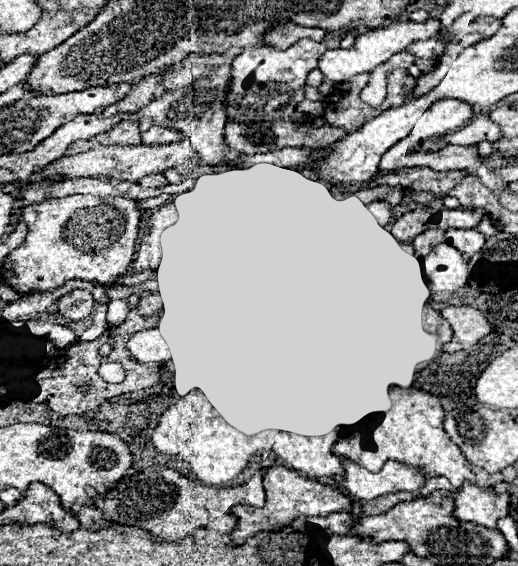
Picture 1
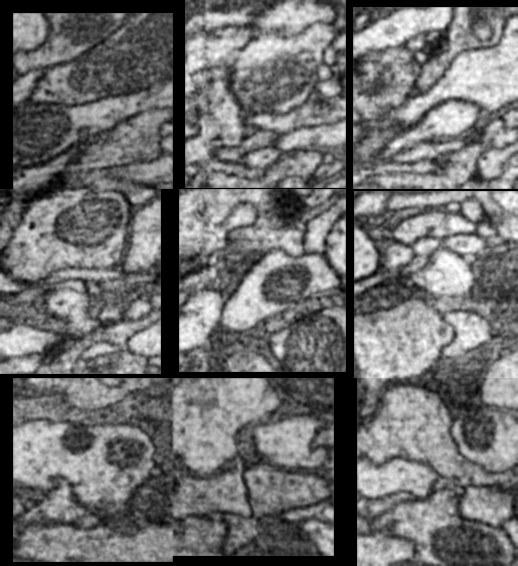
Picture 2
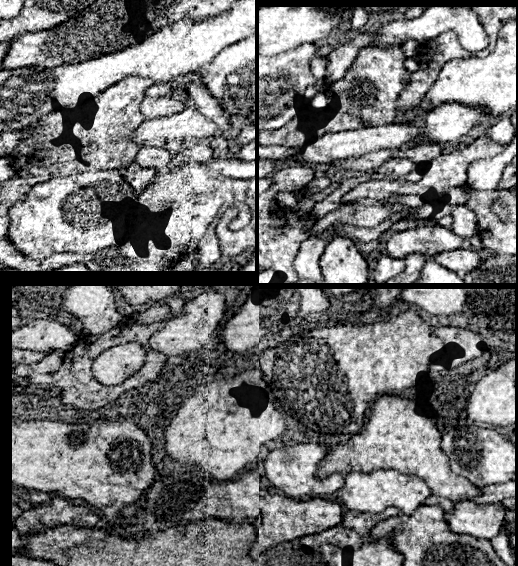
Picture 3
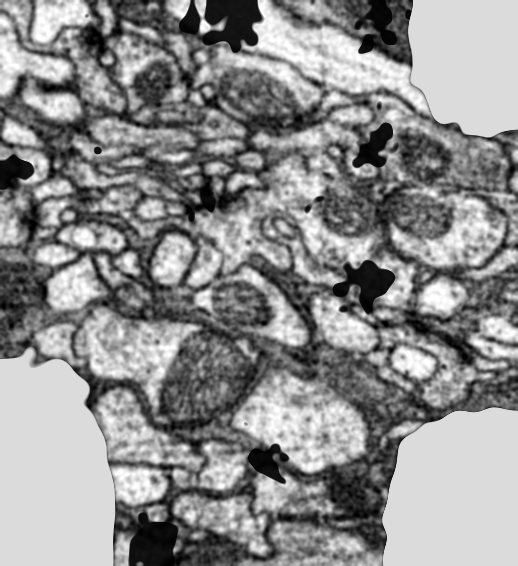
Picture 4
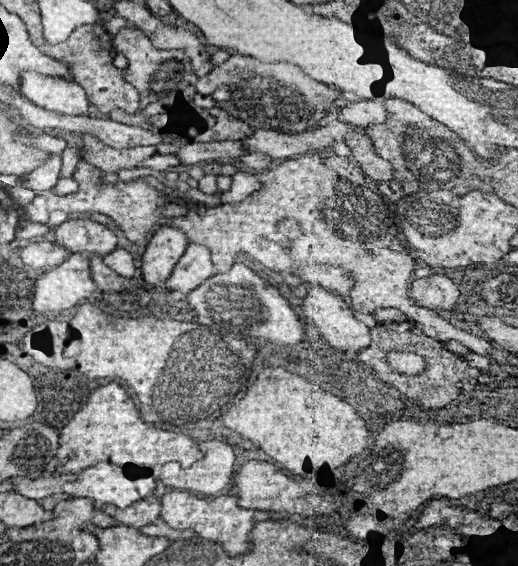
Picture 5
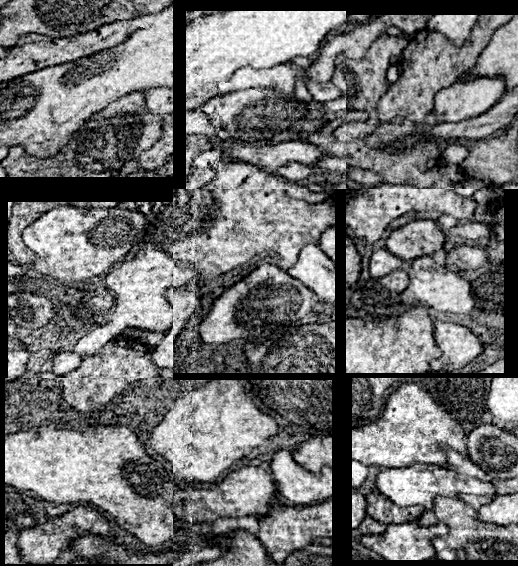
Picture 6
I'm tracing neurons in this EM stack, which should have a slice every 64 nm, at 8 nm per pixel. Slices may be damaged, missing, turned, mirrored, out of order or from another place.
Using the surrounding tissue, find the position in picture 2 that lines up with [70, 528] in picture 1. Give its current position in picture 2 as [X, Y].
[90, 522]

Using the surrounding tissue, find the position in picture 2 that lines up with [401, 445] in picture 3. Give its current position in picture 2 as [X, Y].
[414, 430]

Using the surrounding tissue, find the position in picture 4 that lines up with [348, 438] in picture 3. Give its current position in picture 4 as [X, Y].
[165, 432]

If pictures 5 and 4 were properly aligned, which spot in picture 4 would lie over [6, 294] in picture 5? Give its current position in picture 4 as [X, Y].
[16, 296]

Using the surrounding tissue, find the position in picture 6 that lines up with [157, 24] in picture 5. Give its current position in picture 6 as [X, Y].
[359, 34]

